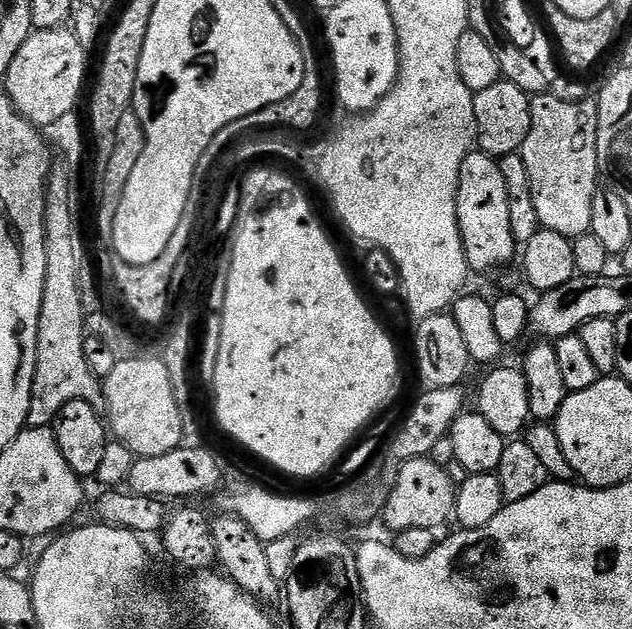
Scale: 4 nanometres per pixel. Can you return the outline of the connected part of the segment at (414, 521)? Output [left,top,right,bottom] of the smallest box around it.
[382,458,457,533]

